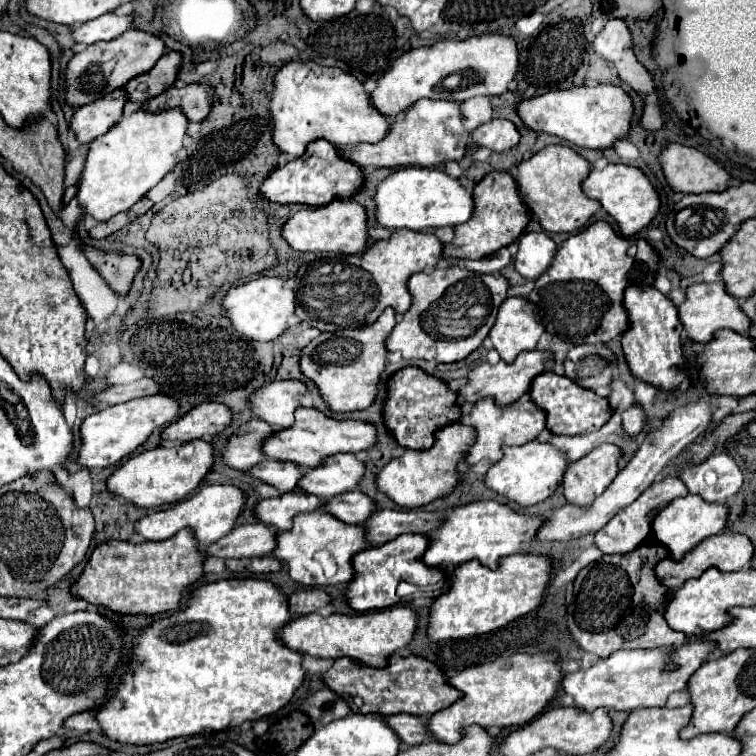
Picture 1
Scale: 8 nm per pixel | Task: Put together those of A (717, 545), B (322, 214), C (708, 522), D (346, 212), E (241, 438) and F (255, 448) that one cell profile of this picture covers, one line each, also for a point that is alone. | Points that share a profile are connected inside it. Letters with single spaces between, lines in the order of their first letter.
A
B D
C
E F

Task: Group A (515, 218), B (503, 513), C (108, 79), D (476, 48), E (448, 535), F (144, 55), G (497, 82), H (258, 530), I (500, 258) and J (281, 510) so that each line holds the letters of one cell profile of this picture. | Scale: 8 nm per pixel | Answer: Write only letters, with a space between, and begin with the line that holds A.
A
B E
C F
D G
H
I
J

